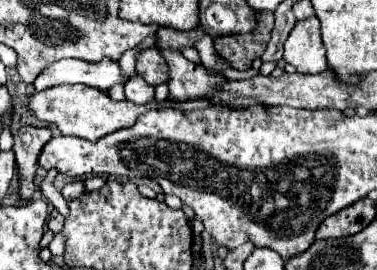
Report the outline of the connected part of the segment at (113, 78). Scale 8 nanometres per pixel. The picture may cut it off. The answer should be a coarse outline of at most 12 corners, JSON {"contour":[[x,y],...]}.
{"contour":[[57,60],[41,70],[37,92],[59,84],[107,90],[125,84],[119,64]]}

